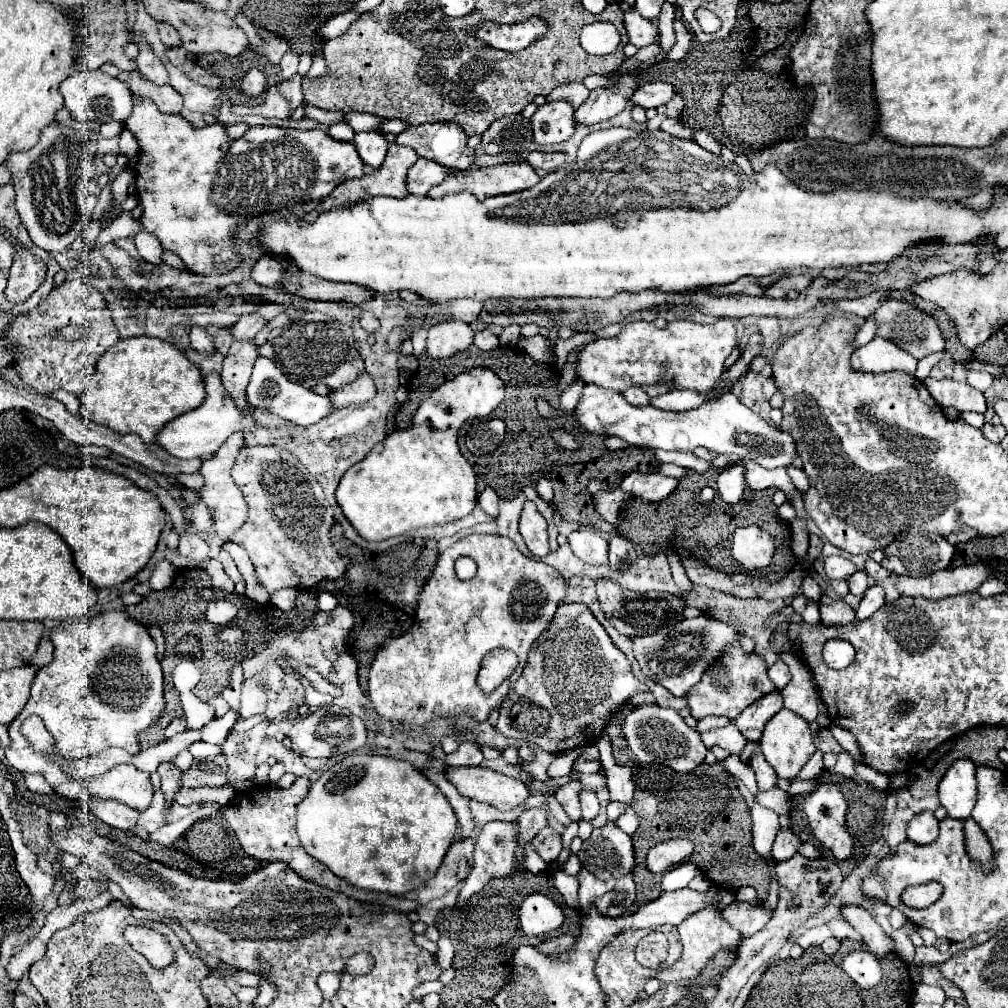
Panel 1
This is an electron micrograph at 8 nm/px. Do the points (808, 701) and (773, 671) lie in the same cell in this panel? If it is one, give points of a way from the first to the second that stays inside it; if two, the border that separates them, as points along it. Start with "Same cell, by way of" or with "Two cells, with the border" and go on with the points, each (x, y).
Two cells, with the border (781, 659), (788, 665), (788, 668), (791, 672), (790, 683), (781, 691)

